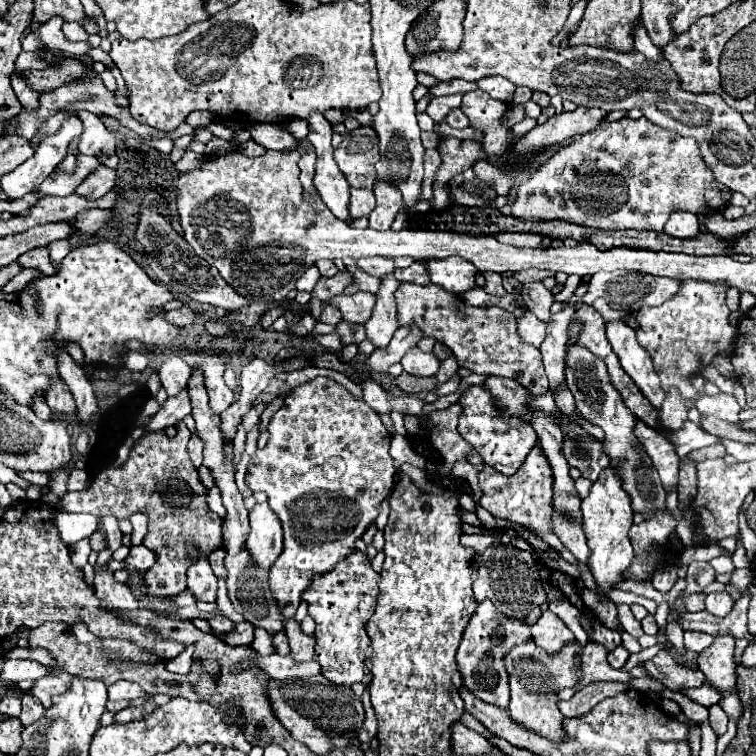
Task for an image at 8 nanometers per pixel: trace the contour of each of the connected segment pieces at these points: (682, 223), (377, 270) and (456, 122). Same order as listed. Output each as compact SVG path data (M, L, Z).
M673 212L665 224L665 232L675 238L693 238L699 234L699 218L691 212Z
M367 257L357 260L358 266L372 276L385 276L395 270L393 262L383 257Z
M451 110L449 116L445 118L445 122L451 126L451 128L469 128L469 118L461 112L461 110Z

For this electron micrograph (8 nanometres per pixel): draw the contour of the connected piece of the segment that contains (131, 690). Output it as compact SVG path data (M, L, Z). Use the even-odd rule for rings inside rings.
M115 682L113 686L107 688L107 692L109 692L109 700L113 700L113 702L119 702L119 700L139 702L145 696L145 692L139 686L135 686L133 682Z

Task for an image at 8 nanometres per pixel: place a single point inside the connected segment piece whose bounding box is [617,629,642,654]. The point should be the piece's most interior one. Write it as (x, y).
(631, 644)

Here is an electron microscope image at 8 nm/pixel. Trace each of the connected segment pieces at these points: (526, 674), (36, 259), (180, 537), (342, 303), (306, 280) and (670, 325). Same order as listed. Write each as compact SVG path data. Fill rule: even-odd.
M569 642L561 648L561 652L555 652L555 654L549 654L543 648L533 644L515 646L505 656L509 686L511 686L511 704L509 704L511 718L551 742L557 742L557 744L565 742L567 740L567 732L563 730L565 716L557 708L557 702L559 702L557 692L563 688L575 688L581 682L583 678L581 654L583 654L583 646L579 642Z
M35 248L35 250L27 252L25 256L19 256L19 258L17 258L17 264L19 264L21 268L37 268L37 270L41 270L45 276L55 274L55 268L51 266L47 248Z
M177 422L177 436L167 438L165 432L153 432L143 440L137 440L131 448L129 460L119 466L119 470L103 470L85 490L67 492L59 502L59 510L63 512L87 512L97 518L105 514L135 514L143 512L149 518L149 530L143 538L143 544L155 552L157 560L151 570L145 572L147 592L155 598L171 598L185 590L185 574L191 564L199 560L201 554L211 554L217 548L223 548L223 518L209 510L205 498L207 488L201 484L197 468L193 466L187 454L187 442L191 438L189 428L183 422Z
M357 292L353 296L339 294L327 302L337 306L347 322L365 324L371 318L371 312L375 306L375 294L371 294L371 292Z
M311 266L311 268L307 268L307 270L305 270L305 274L295 282L295 286L297 286L297 290L311 292L311 290L315 288L315 284L319 282L319 278L321 278L319 270L317 270L315 266Z
M683 282L681 292L675 294L671 300L663 302L657 308L643 306L635 318L637 318L637 342L651 354L655 370L661 378L661 388L667 392L671 388L677 388L685 404L693 404L699 392L693 388L693 378L707 366L711 360L719 354L725 354L731 350L735 328L729 322L731 310L725 304L725 286L723 284L709 284L709 282Z

